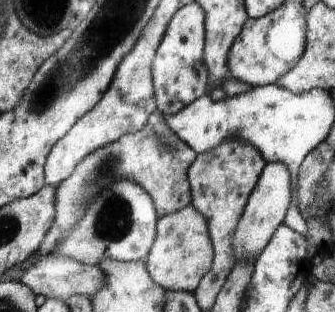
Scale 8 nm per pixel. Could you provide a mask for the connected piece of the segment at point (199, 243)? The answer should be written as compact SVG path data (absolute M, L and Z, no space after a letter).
M189 205L179 212L161 218L158 230L154 246L144 260L152 280L166 292L193 294L201 279L210 271L213 260L214 246L207 220Z

